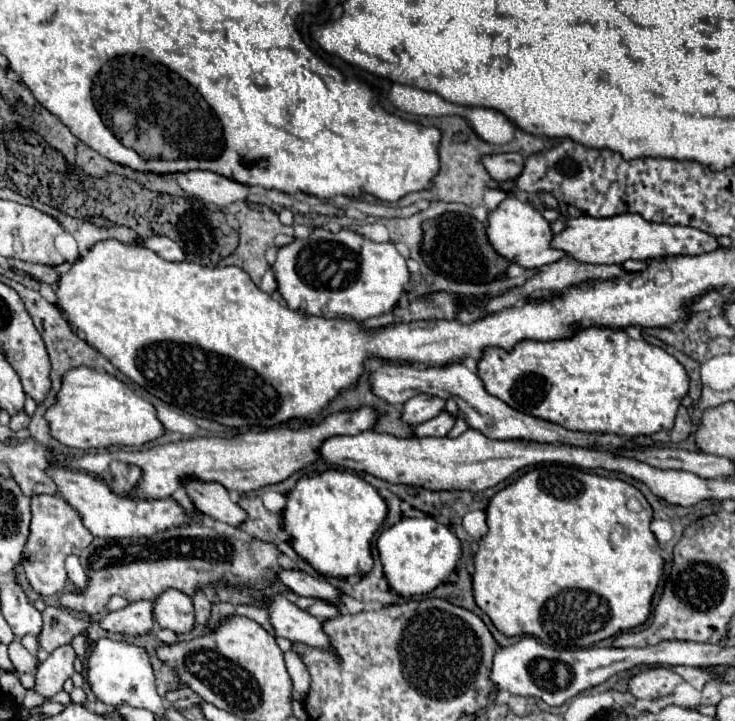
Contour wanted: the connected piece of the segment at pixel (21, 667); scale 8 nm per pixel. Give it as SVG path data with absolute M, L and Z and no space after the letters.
M13 640L9 644L9 658L19 674L23 674L23 672L35 674L35 656L31 652L27 652L19 640Z

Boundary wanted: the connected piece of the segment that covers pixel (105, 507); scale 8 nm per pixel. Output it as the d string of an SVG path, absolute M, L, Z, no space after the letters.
M49 468L49 476L53 476L53 482L57 484L57 492L61 492L61 498L81 516L85 528L99 538L151 536L171 526L181 526L189 522L181 504L169 498L163 500L137 500L131 496L123 498L113 494L101 478L93 478L67 468Z

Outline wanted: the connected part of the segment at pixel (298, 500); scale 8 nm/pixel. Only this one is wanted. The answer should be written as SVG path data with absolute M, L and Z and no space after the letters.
M333 468L299 478L287 494L287 506L281 512L283 530L293 550L319 574L333 578L363 576L373 568L371 540L385 516L387 504L371 484L353 472Z

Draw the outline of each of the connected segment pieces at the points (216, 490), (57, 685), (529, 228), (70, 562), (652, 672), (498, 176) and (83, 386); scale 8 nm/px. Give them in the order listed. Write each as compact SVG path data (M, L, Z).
M187 476L183 488L199 512L229 526L239 526L245 520L245 512L235 502L231 502L227 490L221 484Z
M71 644L59 646L45 662L41 662L37 674L35 674L35 690L47 698L55 696L61 692L63 682L75 672L73 662L75 662L75 650Z
M513 196L505 198L495 210L489 212L487 236L489 236L489 242L493 244L493 248L497 252L501 252L501 256L521 264L523 268L541 268L543 264L557 262L559 258L565 256L561 250L551 248L549 242L553 238L553 232L549 228L549 222L541 216L541 212Z
M69 556L65 560L65 568L67 568L67 574L69 574L69 580L83 592L85 590L85 582L87 582L87 576L85 576L85 570L83 566L79 564L79 558L77 556Z
M651 666L627 682L627 690L635 698L647 698L647 700L657 700L663 696L669 696L673 688L683 682L681 676L677 676L673 670L665 666Z
M507 152L507 154L487 154L481 158L481 162L485 164L485 170L489 172L493 180L505 182L505 180L513 180L519 176L525 160L521 154Z
M73 368L73 372L65 372L61 392L57 392L55 404L47 408L45 420L49 434L63 446L75 450L101 450L113 444L143 446L163 434L163 426L145 398L137 396L115 376L93 368Z

